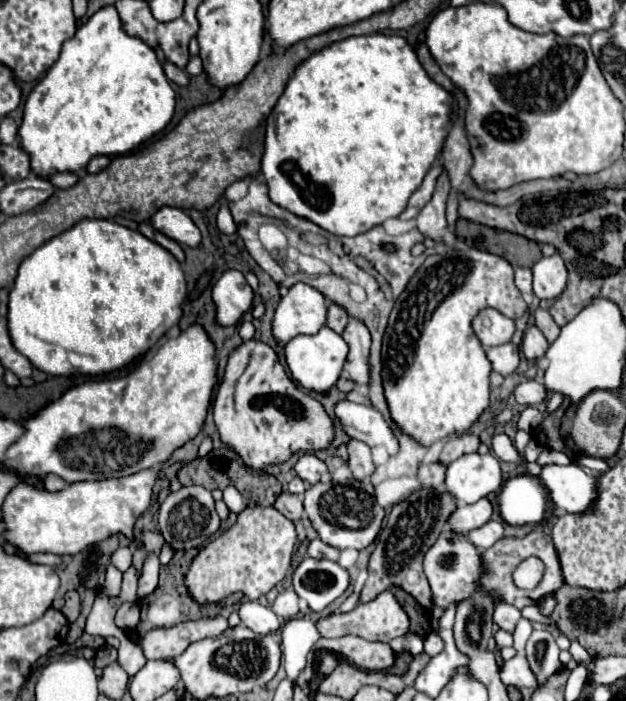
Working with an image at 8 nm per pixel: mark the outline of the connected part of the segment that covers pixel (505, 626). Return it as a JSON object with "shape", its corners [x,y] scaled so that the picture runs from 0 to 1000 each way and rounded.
{"shape":[[[794,860],[791,866],[791,877],[788,877],[788,886],[810,903],[819,903],[823,900],[823,892],[826,886],[832,883],[832,874],[829,869],[810,863],[810,860]]]}

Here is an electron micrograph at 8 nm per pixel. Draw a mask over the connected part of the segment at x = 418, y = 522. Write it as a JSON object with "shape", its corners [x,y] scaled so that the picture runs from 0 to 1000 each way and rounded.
{"shape":[[[669,698],[628,723],[628,729],[618,738],[618,749],[602,763],[602,780],[589,797],[589,823],[577,840],[573,860],[599,854],[605,846],[621,843],[625,837],[641,837],[653,849],[660,849],[666,860],[679,869],[692,863],[688,840],[676,817],[676,795],[679,786],[685,786],[685,780],[698,772],[698,763],[708,757],[714,738],[720,735],[720,726],[727,726],[724,709],[717,703],[698,706],[688,698]]]}

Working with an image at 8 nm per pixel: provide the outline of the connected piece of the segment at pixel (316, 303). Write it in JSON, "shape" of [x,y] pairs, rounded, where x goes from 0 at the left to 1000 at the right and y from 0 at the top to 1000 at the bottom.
{"shape":[[[471,404],[446,429],[436,452],[436,481],[446,495],[455,495],[481,475],[503,478],[519,464],[519,455],[519,424],[487,404]]]}

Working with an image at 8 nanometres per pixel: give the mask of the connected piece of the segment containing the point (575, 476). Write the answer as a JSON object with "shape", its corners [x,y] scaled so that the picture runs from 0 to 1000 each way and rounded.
{"shape":[[[909,660],[903,666],[867,666],[864,686],[871,689],[887,723],[899,726],[903,732],[935,735],[957,709],[957,683],[935,675],[919,660]]]}

